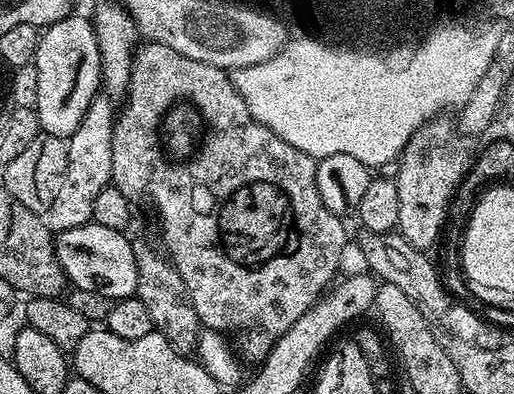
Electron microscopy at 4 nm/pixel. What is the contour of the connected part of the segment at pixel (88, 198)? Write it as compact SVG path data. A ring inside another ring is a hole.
M98 95L90 103L82 123L72 132L68 142L68 166L66 175L62 175L62 183L54 195L54 203L48 208L46 224L53 231L63 231L82 227L92 219L94 195L109 185L112 179L112 126L114 124L113 102L109 98Z

